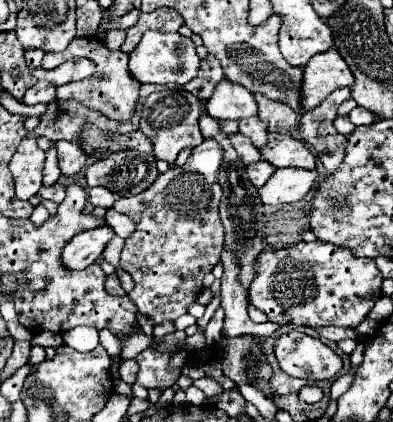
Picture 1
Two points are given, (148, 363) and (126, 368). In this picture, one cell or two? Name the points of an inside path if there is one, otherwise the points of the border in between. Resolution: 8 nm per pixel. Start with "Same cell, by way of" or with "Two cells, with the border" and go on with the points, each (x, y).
Two cells, with the border (135, 359), (137, 361), (137, 364), (139, 365), (136, 383)

